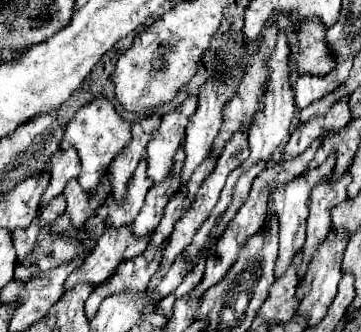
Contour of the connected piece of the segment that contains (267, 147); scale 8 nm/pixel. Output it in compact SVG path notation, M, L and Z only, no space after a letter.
M279 32L277 36L277 44L275 44L275 50L271 54L271 58L267 60L267 70L269 70L269 80L267 80L267 92L265 92L265 106L263 110L259 110L255 114L255 120L253 120L253 126L249 130L249 150L251 150L251 156L247 158L247 162L241 166L241 168L247 168L247 166L253 166L257 162L269 162L271 160L271 154L275 152L275 148L289 136L289 124L291 124L291 118L293 118L293 90L291 90L291 72L289 72L289 44L287 44L287 36L283 32Z

